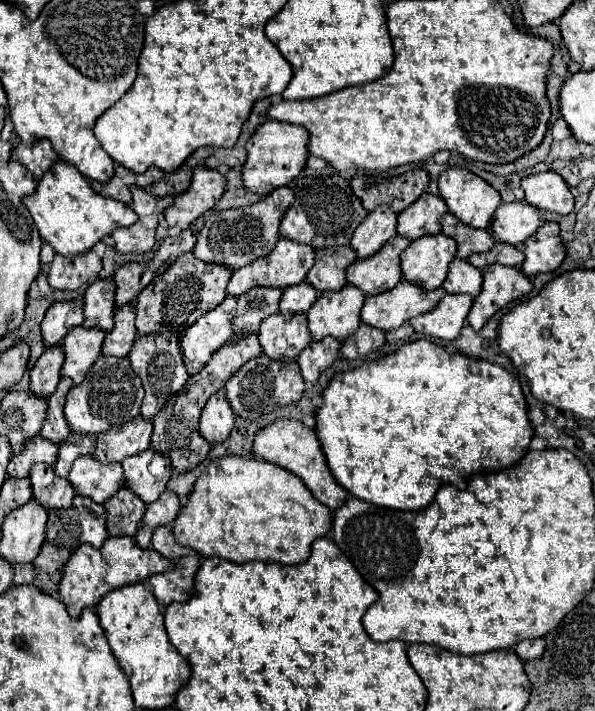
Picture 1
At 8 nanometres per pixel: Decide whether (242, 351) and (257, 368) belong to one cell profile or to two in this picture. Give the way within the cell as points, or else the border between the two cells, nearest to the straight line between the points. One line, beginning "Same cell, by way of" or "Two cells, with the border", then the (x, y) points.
Two cells, with the border (224, 389), (225, 384), (240, 370), (240, 367), (244, 366), (244, 363), (247, 363), (248, 361), (251, 361), (252, 359), (259, 357), (263, 352)

